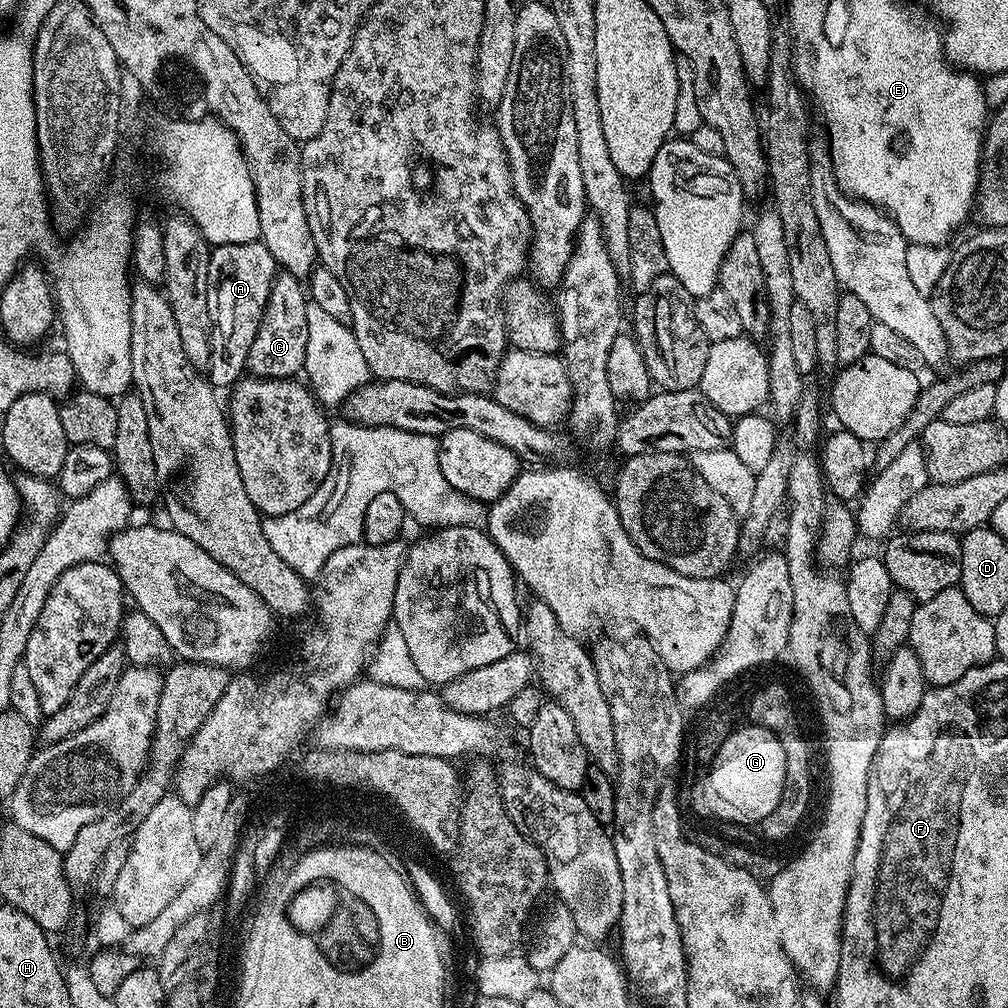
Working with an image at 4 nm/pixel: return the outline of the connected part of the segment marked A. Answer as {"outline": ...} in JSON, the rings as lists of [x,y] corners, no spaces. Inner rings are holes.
{"outline":[[[260,240],[245,244],[218,244],[212,248],[208,275],[208,304],[212,308],[212,349],[206,369],[208,383],[217,390],[240,383],[248,366],[250,345],[264,317],[272,281],[278,275],[276,259]]]}

